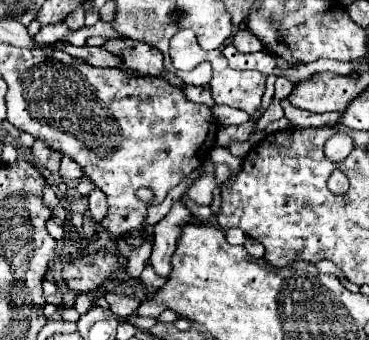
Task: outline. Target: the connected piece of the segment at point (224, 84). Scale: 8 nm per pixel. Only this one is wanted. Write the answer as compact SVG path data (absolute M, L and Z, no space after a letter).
M209 50L199 54L213 66L209 90L215 104L241 108L253 116L255 110L261 106L261 98L265 92L265 76L261 72L237 72L229 68L227 58L221 50Z

